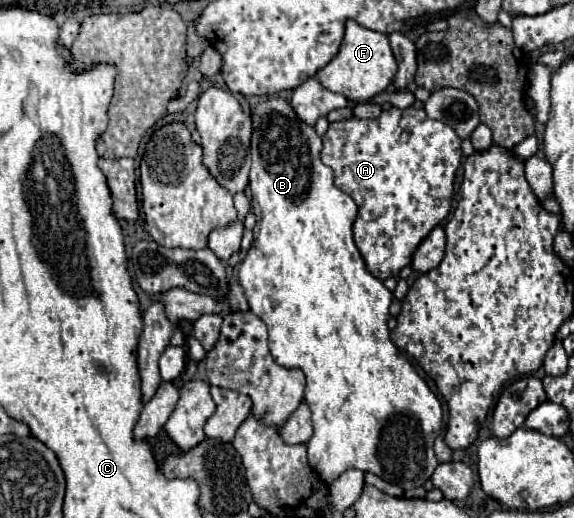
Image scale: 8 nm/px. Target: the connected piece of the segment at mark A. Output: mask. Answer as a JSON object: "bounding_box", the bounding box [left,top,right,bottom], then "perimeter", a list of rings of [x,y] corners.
{"bounding_box":[322,107,462,281],"perimeter":[[[390,107],[390,109],[382,111],[380,117],[376,117],[376,119],[362,121],[362,119],[352,117],[352,119],[344,119],[344,121],[330,123],[330,127],[328,127],[326,135],[322,137],[322,141],[324,141],[322,161],[324,161],[324,165],[328,165],[328,167],[334,171],[334,185],[336,185],[340,191],[348,193],[348,195],[356,201],[356,205],[358,205],[358,217],[356,217],[356,221],[354,221],[354,243],[356,243],[356,247],[358,247],[358,251],[360,251],[360,255],[362,255],[362,259],[364,259],[368,271],[370,271],[374,277],[378,277],[380,281],[398,275],[398,271],[400,271],[402,267],[410,265],[412,253],[414,253],[414,249],[418,247],[418,243],[420,243],[438,223],[442,223],[442,219],[448,215],[448,211],[450,211],[450,207],[452,207],[454,175],[456,175],[456,169],[460,167],[460,161],[462,161],[462,149],[460,149],[462,139],[454,133],[454,129],[452,129],[450,125],[446,125],[446,123],[442,123],[442,121],[436,121],[436,119],[430,119],[424,109],[414,109],[414,107],[398,109],[398,107]]]}

